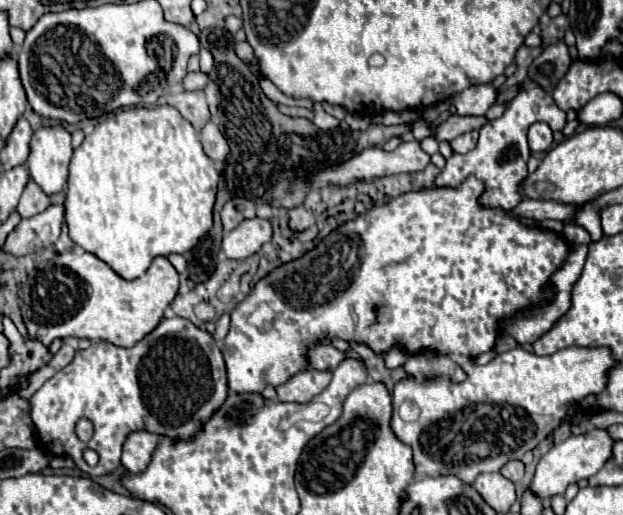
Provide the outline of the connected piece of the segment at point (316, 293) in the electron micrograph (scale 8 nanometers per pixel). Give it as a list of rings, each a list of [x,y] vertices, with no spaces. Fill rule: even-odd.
[[[470,176],[466,178],[458,188],[438,188],[438,186],[428,186],[422,190],[414,190],[414,192],[406,192],[394,200],[388,200],[386,204],[378,204],[370,210],[366,210],[362,216],[348,220],[346,224],[342,224],[342,228],[336,228],[334,232],[330,232],[330,236],[326,236],[324,240],[320,240],[310,252],[306,252],[306,256],[300,256],[298,260],[286,262],[282,266],[278,266],[274,272],[270,272],[268,276],[264,276],[262,280],[256,282],[256,286],[252,288],[252,292],[240,302],[236,304],[236,308],[232,310],[232,324],[230,324],[230,332],[224,338],[224,360],[226,360],[226,368],[228,368],[228,388],[232,392],[262,392],[262,386],[282,386],[286,384],[286,380],[290,380],[290,376],[296,376],[302,370],[310,368],[310,360],[308,360],[308,350],[318,346],[318,344],[330,344],[334,338],[342,338],[346,342],[358,342],[368,346],[370,350],[374,350],[378,356],[384,356],[390,348],[398,346],[408,354],[420,354],[424,350],[432,350],[440,356],[454,356],[454,360],[458,360],[460,368],[470,374],[474,368],[474,358],[478,358],[482,352],[490,352],[496,344],[496,336],[500,336],[498,332],[498,324],[502,324],[502,320],[506,320],[506,316],[514,316],[514,312],[522,312],[522,308],[530,308],[530,304],[544,304],[546,298],[550,296],[550,302],[556,296],[554,286],[550,284],[550,276],[562,268],[562,260],[566,260],[566,256],[570,254],[570,244],[566,242],[564,236],[546,230],[546,228],[526,228],[522,222],[518,222],[512,216],[506,216],[506,210],[502,208],[486,208],[480,204],[480,196],[484,192],[484,184],[480,176]],[[260,302],[266,302],[272,306],[272,310],[276,312],[276,320],[274,326],[268,332],[260,332],[256,326],[250,326],[246,322],[246,314],[250,314]]]

